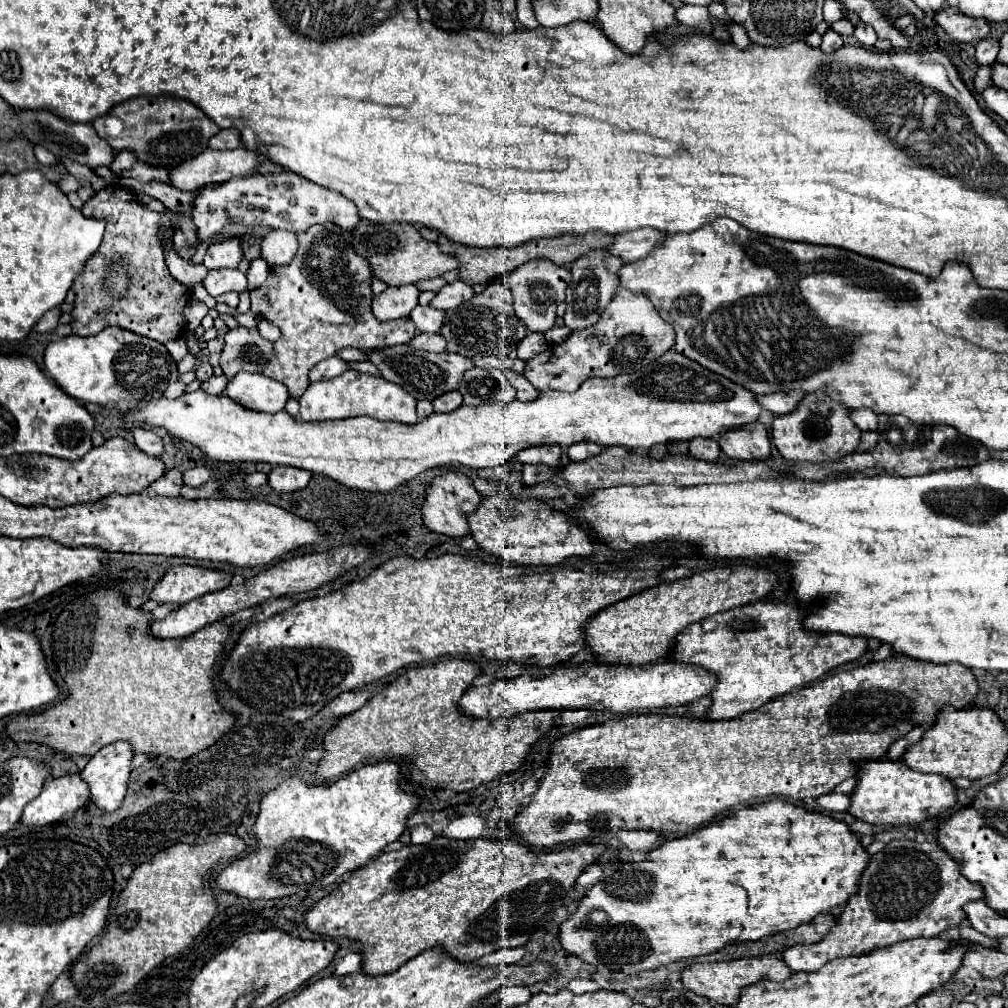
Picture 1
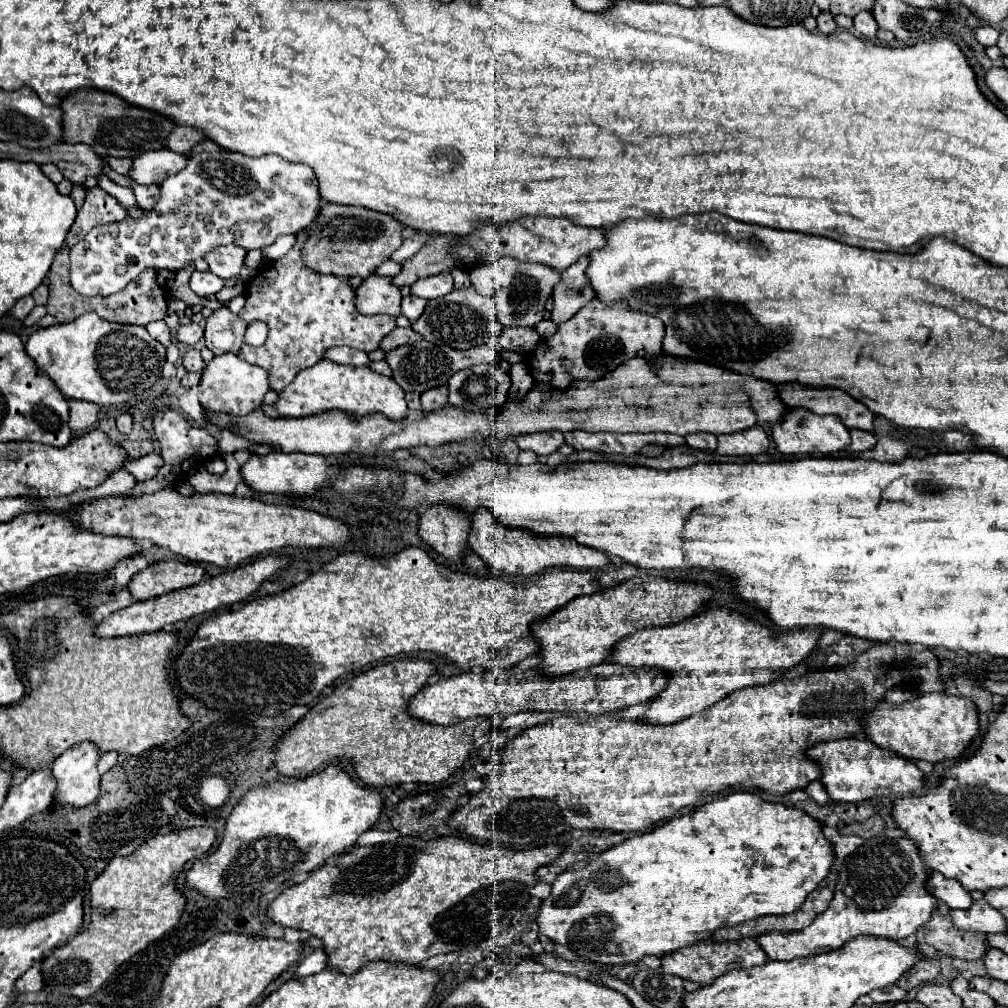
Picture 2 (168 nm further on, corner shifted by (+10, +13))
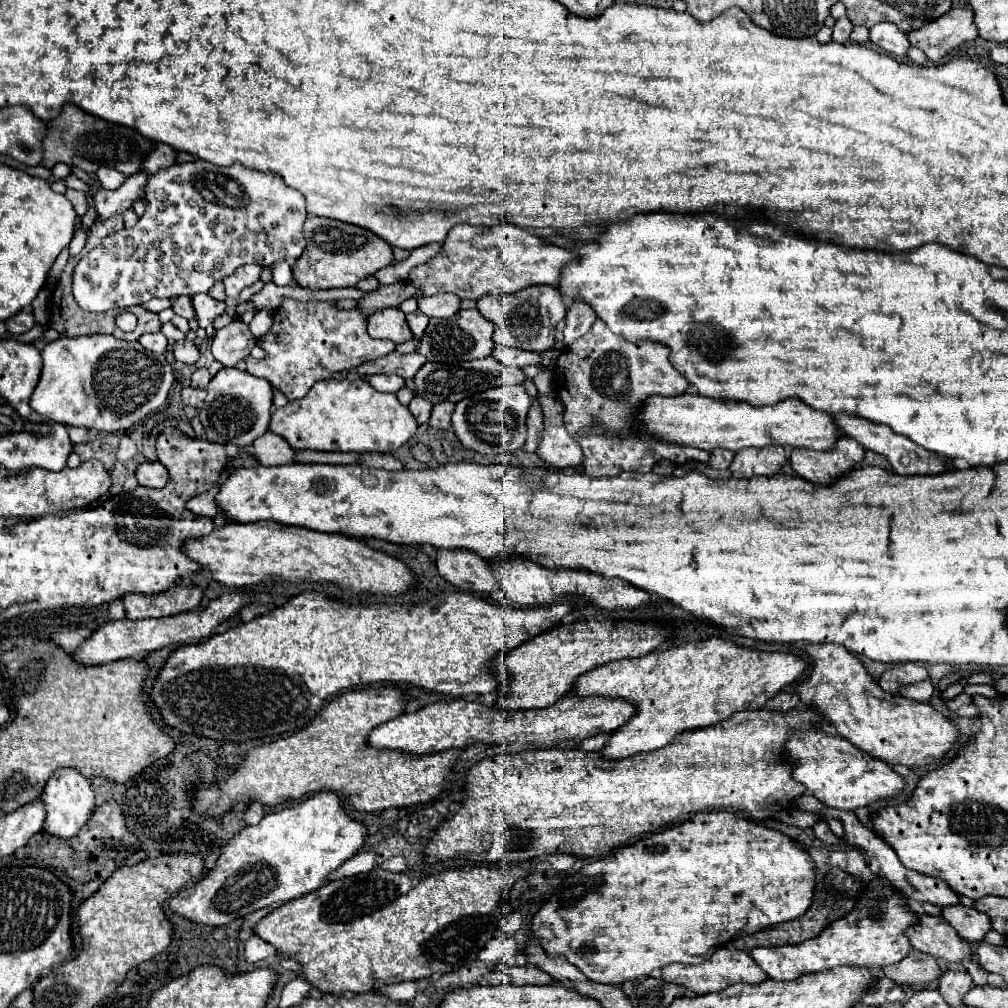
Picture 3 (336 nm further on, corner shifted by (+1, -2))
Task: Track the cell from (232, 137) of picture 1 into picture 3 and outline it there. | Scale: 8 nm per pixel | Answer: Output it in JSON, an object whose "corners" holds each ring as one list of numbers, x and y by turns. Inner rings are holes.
{"corners":[[154,143,154,151,150,151,150,155,146,155,146,163,142,163,142,171,152,175,164,167,170,167,172,163,174,163,174,149,164,143]]}

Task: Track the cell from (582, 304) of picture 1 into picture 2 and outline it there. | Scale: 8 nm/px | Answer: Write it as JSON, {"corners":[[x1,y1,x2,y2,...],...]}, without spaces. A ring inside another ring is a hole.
{"corners":[[581,256,581,260,577,260,565,272,561,272,561,280,553,288,551,320,555,324,573,318,579,308,583,308,589,300,595,298,593,286,589,286,589,280,585,276,587,266,589,258]]}

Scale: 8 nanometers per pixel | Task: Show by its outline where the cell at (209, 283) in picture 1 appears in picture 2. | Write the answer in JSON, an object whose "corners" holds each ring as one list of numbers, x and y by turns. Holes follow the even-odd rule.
{"corners":[[195,270,189,286,197,296,213,296,215,292,219,292,225,286,225,282,213,272,197,272]]}

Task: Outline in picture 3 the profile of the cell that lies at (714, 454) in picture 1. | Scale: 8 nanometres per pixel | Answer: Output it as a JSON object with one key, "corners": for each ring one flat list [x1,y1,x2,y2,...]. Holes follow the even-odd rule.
{"corners":[[714,449,708,465,710,465,712,469,728,469,730,463,732,463,732,459,734,459,734,453,730,453,730,451,726,451,726,449]]}

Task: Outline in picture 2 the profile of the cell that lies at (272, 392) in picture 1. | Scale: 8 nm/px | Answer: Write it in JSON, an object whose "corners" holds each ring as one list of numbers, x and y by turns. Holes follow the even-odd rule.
{"corners":[[221,354,221,356,215,356,203,372,203,378,199,384,199,400,203,408,243,416,253,412,263,402,263,396,269,390,267,382,269,382,267,372,263,368,249,366,237,354]]}

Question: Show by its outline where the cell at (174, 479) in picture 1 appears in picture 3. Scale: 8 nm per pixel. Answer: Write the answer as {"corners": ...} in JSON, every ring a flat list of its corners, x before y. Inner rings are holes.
{"corners":[[146,461,138,465,136,469,136,479,144,487,164,487,168,481,168,471,160,461]]}

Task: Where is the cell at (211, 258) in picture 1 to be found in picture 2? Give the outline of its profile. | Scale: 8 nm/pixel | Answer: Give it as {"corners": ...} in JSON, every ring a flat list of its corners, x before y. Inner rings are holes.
{"corners":[[235,244,229,246,221,246,215,248,213,252,207,252,203,258,209,264,209,270,217,276,221,276,223,280,229,280,233,276,239,274,239,270,243,268,243,258,245,258,247,250]]}

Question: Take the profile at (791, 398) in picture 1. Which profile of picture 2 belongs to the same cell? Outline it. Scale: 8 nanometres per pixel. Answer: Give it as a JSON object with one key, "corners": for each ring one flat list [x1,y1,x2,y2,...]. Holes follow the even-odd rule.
{"corners":[[789,382,783,386,779,384,777,394,779,400,789,408,801,406,817,414,835,414,847,428,873,430,873,412,837,388,813,388,807,384]]}

